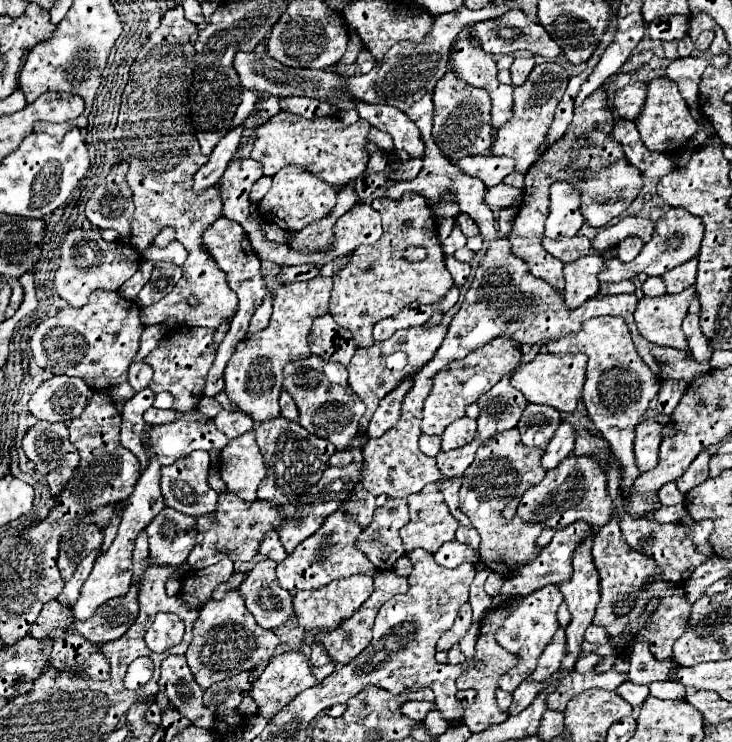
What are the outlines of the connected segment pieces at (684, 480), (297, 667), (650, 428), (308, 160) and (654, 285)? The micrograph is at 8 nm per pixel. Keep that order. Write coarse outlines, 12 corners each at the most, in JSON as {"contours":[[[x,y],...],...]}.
{"contours":[[[703,450],[691,462],[677,486],[687,494],[709,478],[711,454]],[[301,650],[277,654],[249,696],[271,720],[319,684]],[[645,418],[635,426],[635,464],[655,468],[661,424]],[[279,112],[251,158],[339,188],[365,172],[369,126]],[[659,276],[643,282],[645,296],[665,294],[665,284]]]}

